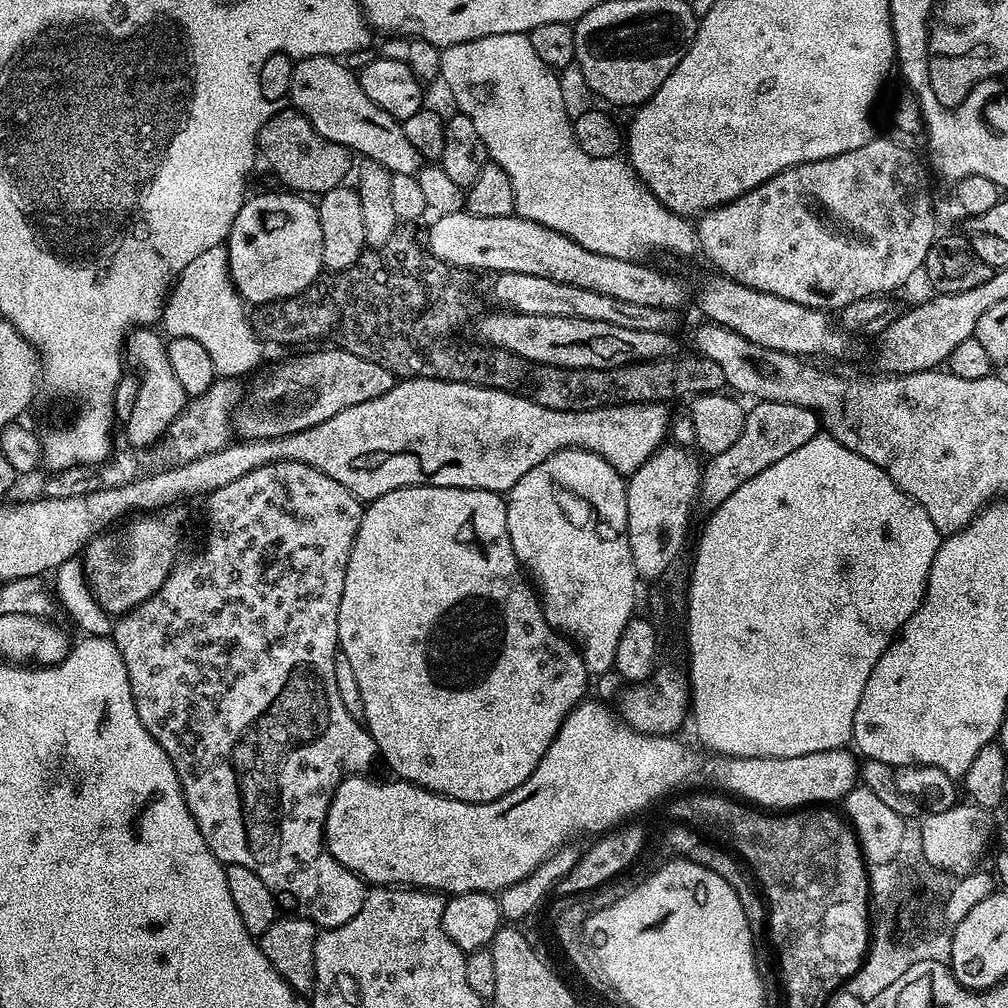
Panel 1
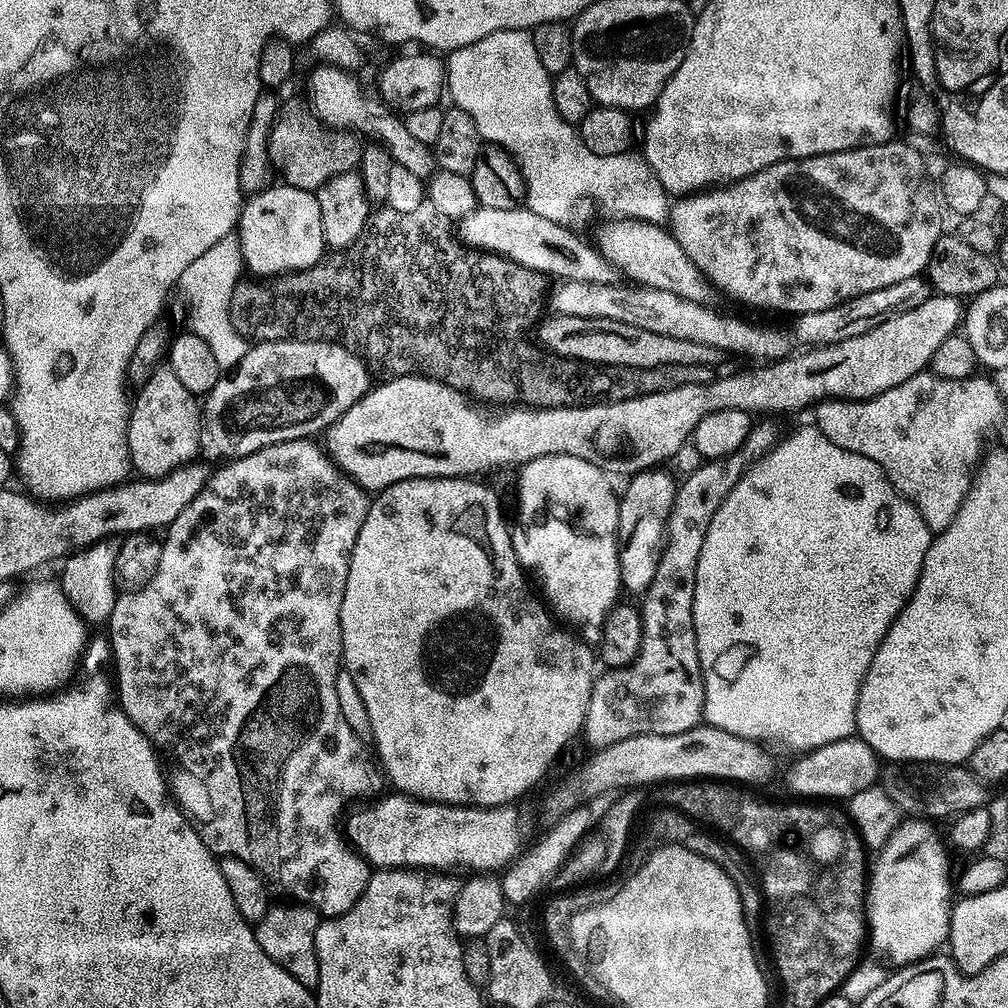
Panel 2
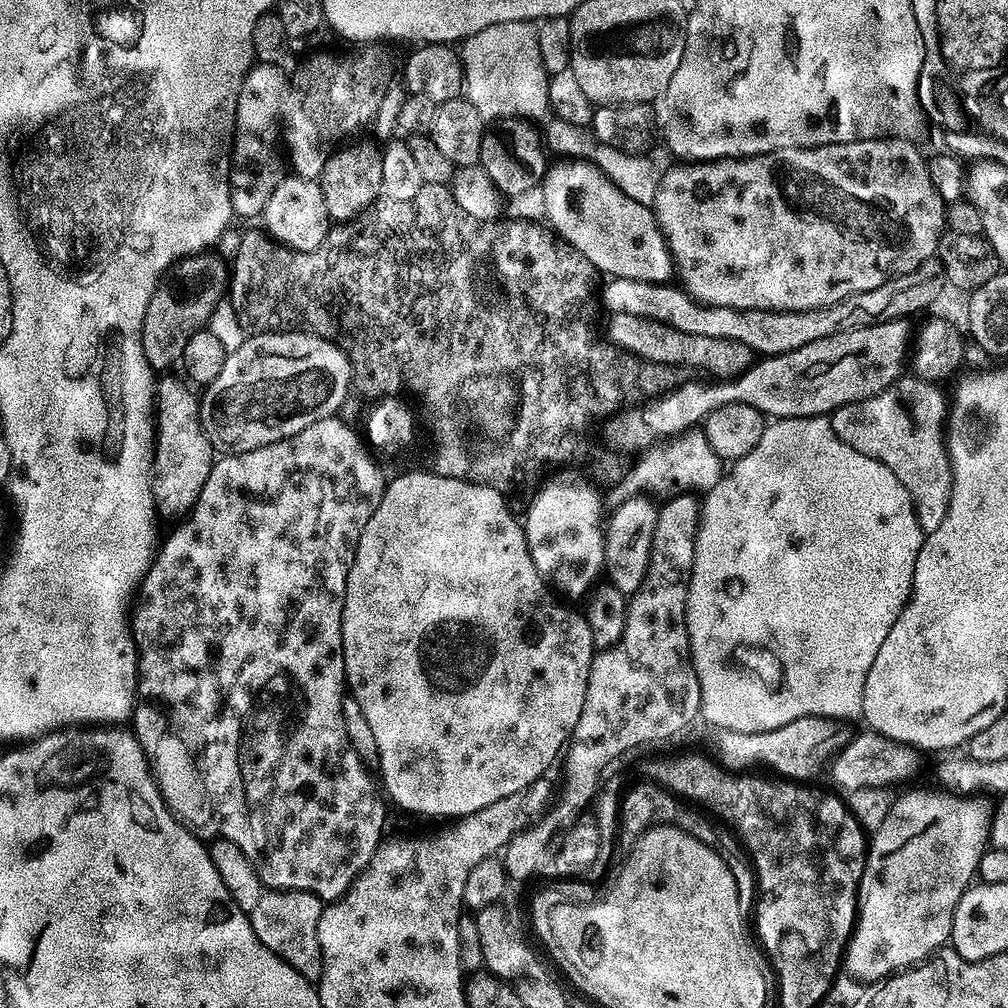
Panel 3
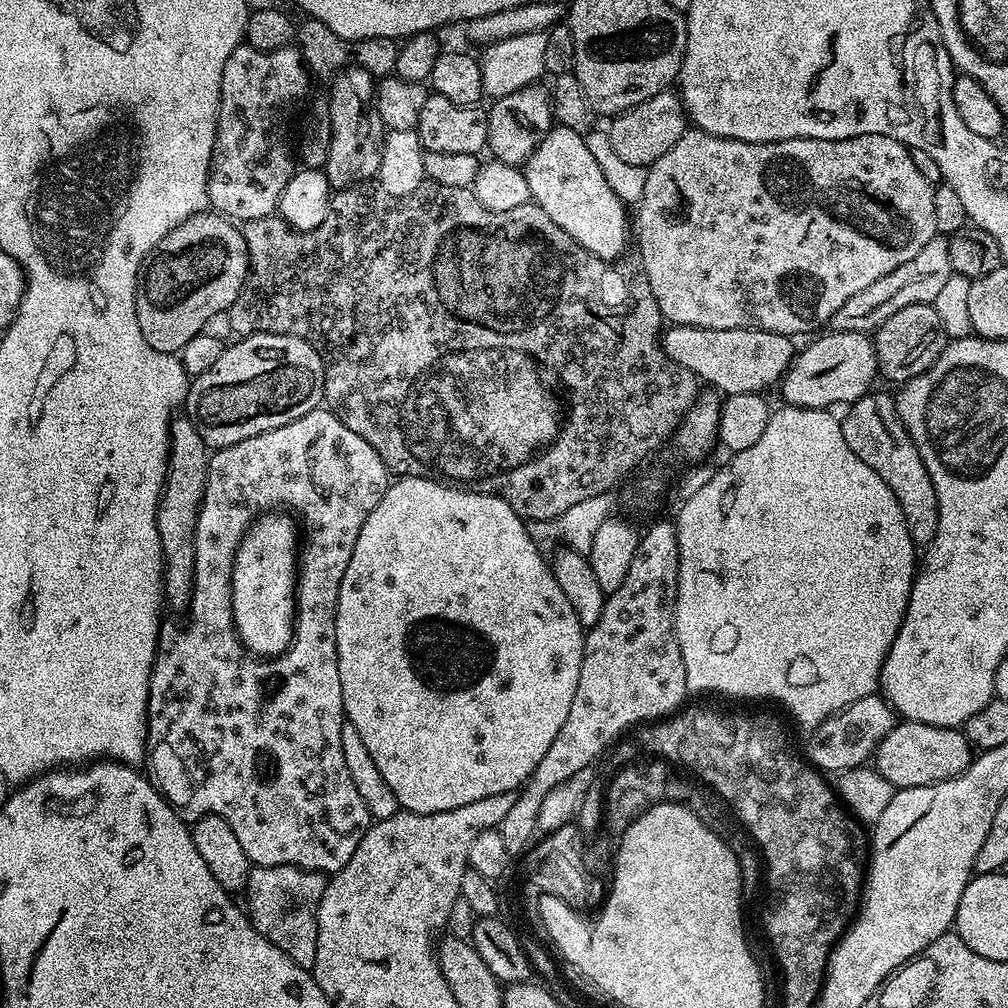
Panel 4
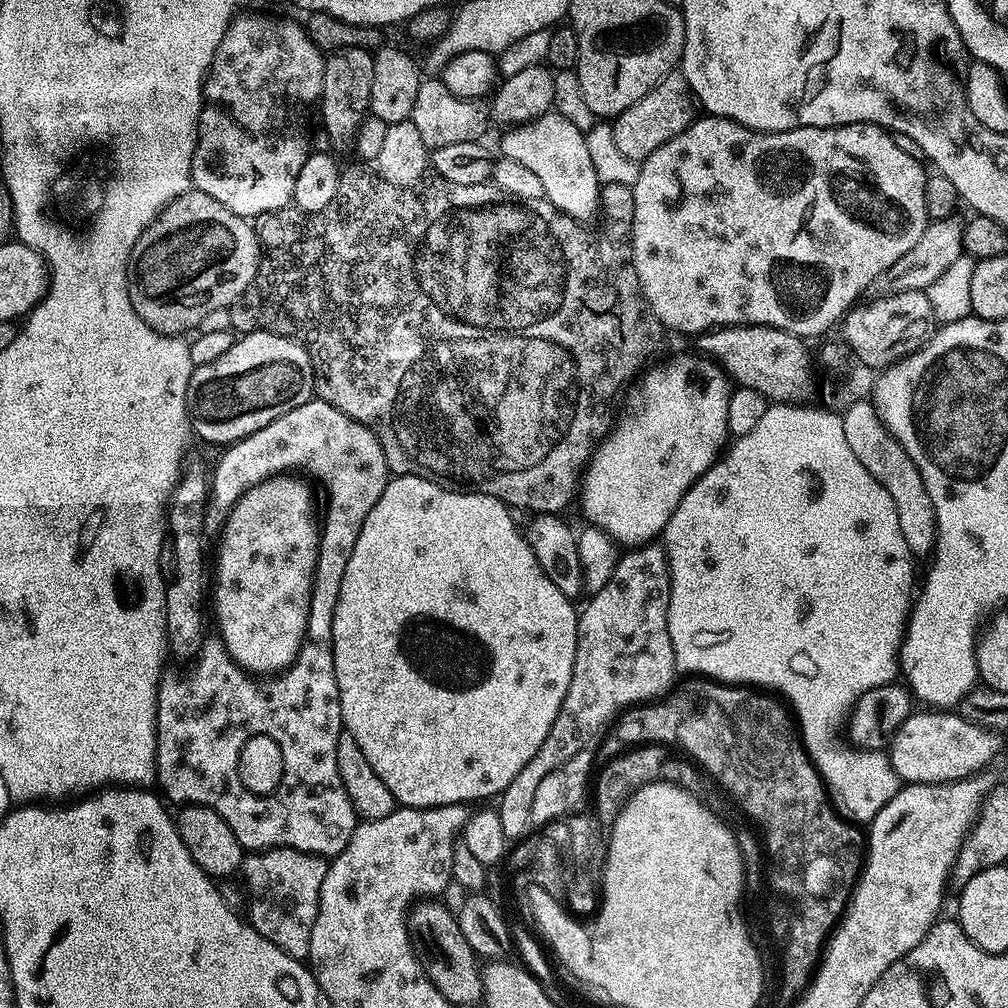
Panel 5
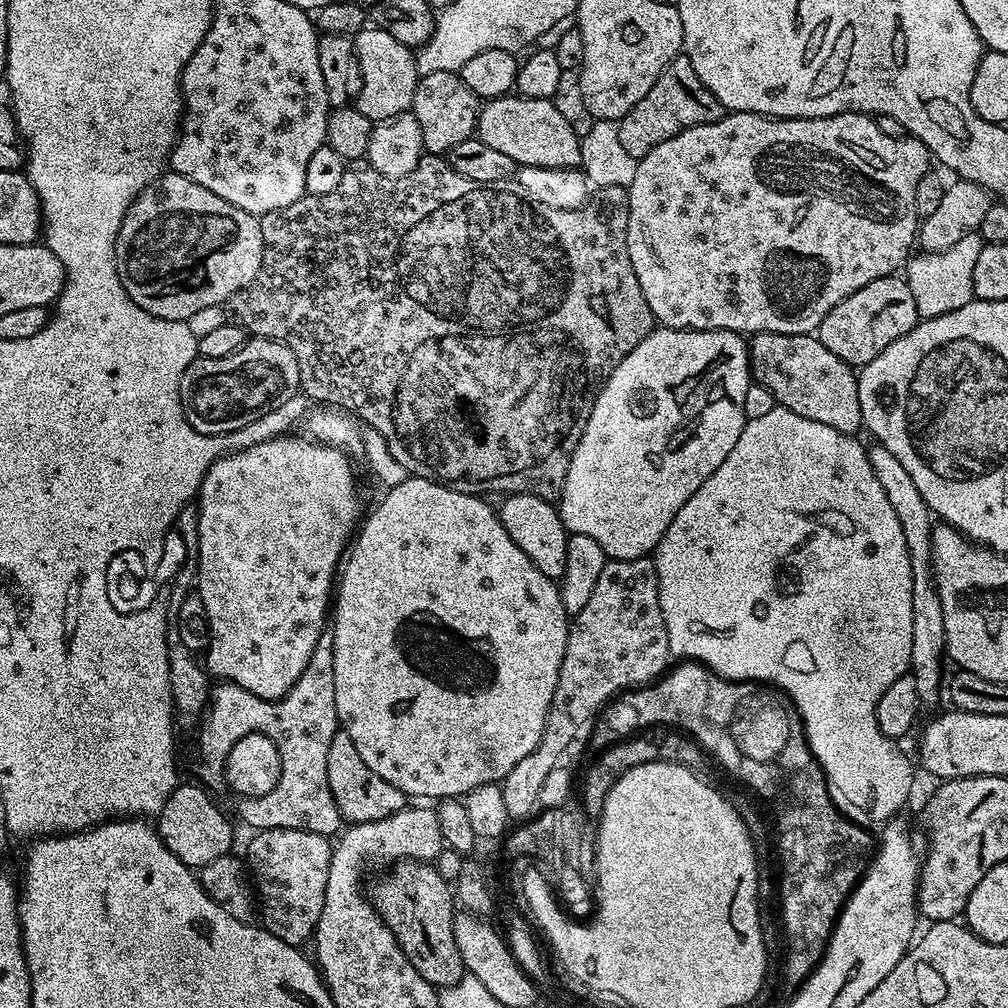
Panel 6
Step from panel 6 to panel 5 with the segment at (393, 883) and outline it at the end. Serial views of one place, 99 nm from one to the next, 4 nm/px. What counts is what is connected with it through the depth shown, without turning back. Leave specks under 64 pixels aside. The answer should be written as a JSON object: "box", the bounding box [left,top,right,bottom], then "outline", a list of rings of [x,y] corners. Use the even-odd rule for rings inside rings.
{"box":[406,898,484,1006],"outline":[[[424,898],[417,904],[420,905],[417,908],[415,905],[408,912],[406,919],[408,937],[422,970],[430,978],[438,994],[442,994],[442,998],[446,998],[453,1006],[479,1005],[484,995],[482,968],[477,955],[470,948],[470,943],[466,942],[462,930],[459,929],[457,913],[451,912],[436,898]]]}

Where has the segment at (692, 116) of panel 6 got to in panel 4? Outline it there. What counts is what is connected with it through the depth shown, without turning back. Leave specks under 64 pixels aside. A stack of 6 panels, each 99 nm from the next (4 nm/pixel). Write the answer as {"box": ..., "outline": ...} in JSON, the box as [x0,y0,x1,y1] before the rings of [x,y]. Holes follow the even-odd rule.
{"box":[606,90,686,168],"outline":[[[665,90],[654,94],[654,98],[646,98],[638,106],[630,110],[621,112],[611,117],[612,124],[606,132],[606,139],[610,146],[614,146],[614,154],[622,158],[622,162],[630,162],[630,166],[639,168],[649,168],[686,130],[686,113],[684,110],[684,101],[680,99],[675,91]]]}

